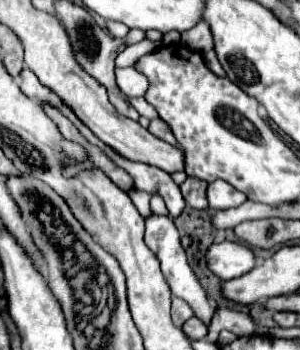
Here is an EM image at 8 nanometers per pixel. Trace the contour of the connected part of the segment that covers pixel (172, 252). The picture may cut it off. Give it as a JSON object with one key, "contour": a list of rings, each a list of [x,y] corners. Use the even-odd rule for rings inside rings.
{"contour":[[[152,213],[150,217],[146,217],[144,243],[146,243],[146,245],[150,247],[150,251],[154,251],[156,257],[160,259],[162,273],[164,273],[164,277],[166,277],[170,289],[172,289],[172,295],[184,299],[184,301],[192,307],[194,315],[196,315],[204,325],[210,325],[212,315],[214,315],[214,307],[206,301],[206,293],[204,293],[204,289],[200,287],[198,279],[194,277],[194,273],[192,273],[192,269],[190,269],[190,265],[188,265],[188,261],[186,261],[186,253],[184,253],[184,249],[182,249],[182,245],[180,245],[180,237],[178,237],[178,229],[174,227],[174,221],[172,221],[170,217],[166,217],[166,215],[154,215],[154,213]]]}

